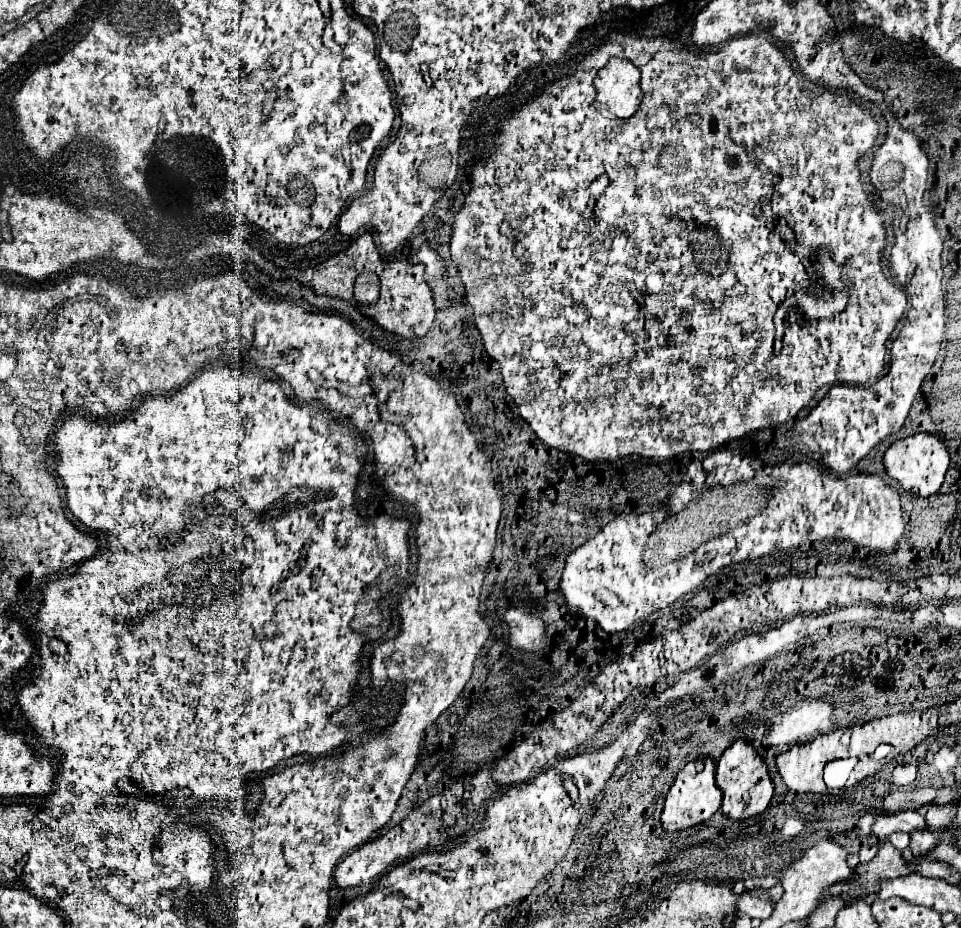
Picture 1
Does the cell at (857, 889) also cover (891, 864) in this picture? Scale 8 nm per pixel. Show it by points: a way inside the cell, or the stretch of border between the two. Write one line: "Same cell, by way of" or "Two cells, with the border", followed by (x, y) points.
Same cell, by way of (872, 877)

